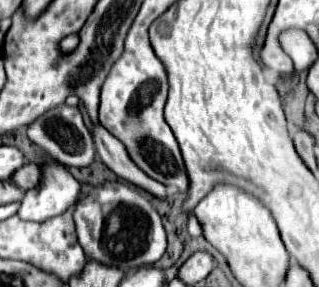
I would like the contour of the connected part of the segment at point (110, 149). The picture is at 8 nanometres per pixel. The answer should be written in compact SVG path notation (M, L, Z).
M93 123L93 143L95 143L95 151L97 157L119 177L131 181L133 185L153 193L155 197L165 197L167 189L165 185L161 185L159 181L147 177L127 155L123 143L119 143L109 131L105 131L105 127L101 127L101 123Z

